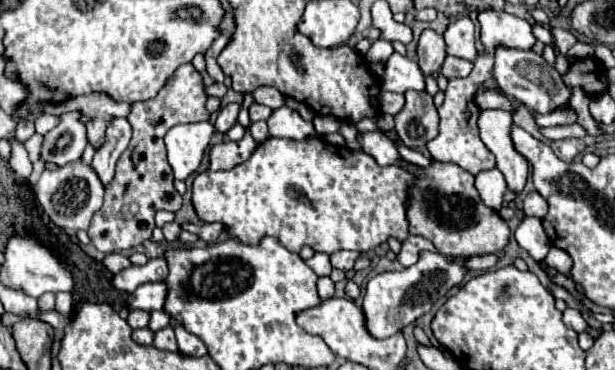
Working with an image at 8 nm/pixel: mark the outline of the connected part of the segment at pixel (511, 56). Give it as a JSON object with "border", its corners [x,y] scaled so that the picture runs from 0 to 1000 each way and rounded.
{"border":[[[805,130],[805,173],[802,173],[802,205],[811,227],[811,238],[834,259],[841,276],[854,281],[863,297],[873,297],[880,308],[889,308],[893,297],[902,297],[902,286],[912,286],[922,276],[922,232],[915,232],[915,216],[909,195],[883,162],[883,151],[870,146],[867,135],[844,135],[844,130]]]}

